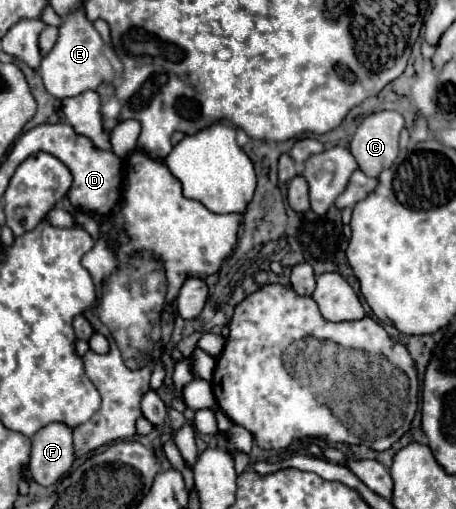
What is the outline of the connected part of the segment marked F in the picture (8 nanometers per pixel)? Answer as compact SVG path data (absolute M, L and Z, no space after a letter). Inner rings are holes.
M49 423L31 437L29 473L39 485L53 485L73 461L71 429L65 423Z

